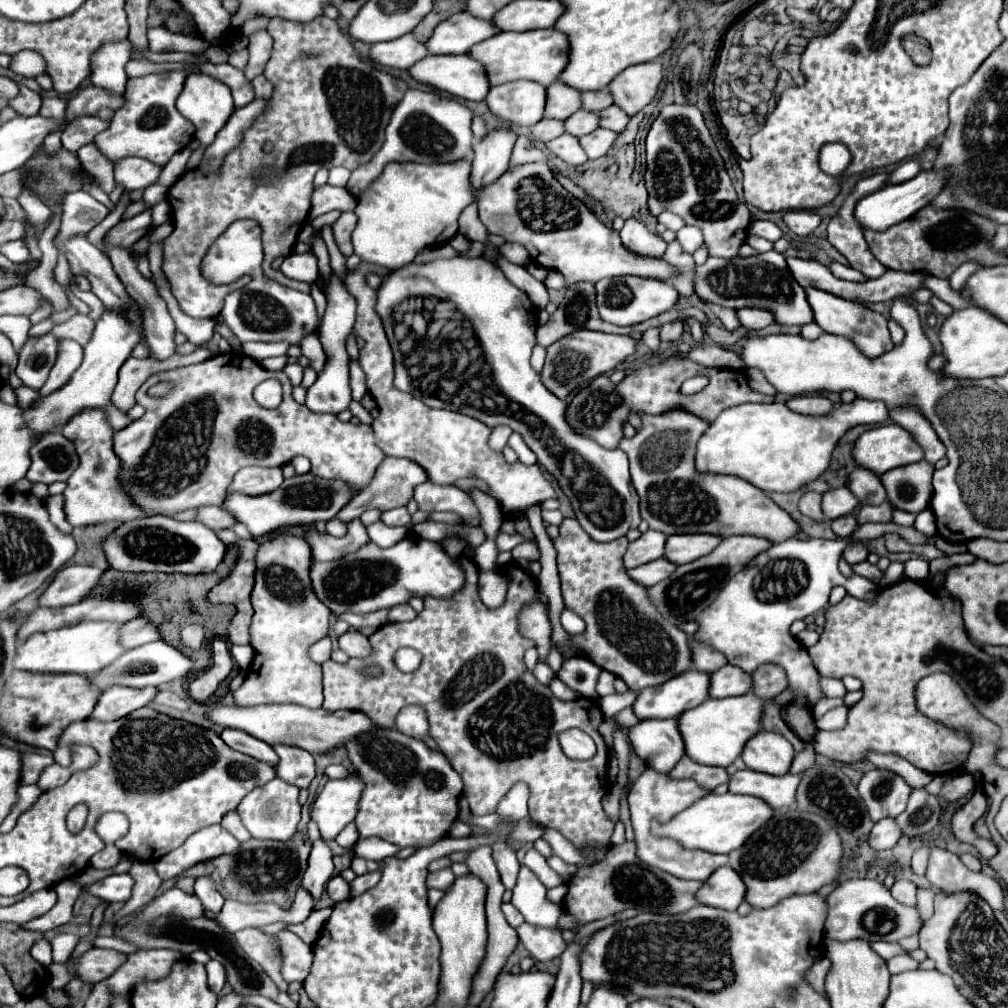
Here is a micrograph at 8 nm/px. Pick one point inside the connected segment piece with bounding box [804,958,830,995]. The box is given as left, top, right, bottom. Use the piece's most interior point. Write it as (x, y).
(816, 975)

